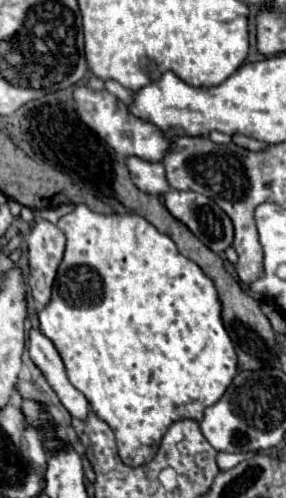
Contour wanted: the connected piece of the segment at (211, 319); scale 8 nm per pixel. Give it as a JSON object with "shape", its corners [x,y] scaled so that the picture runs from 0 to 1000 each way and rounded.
{"shape":[[[276,410],[276,414],[262,414],[255,426],[213,434],[199,454],[234,474],[234,498],[227,498],[220,526],[199,542],[199,562],[185,574],[178,606],[136,627],[136,659],[150,663],[150,671],[164,671],[164,679],[178,679],[199,707],[213,711],[220,731],[234,739],[241,767],[276,787],[297,791],[297,799],[318,811],[318,823],[360,847],[374,847],[381,859],[395,863],[395,871],[409,880],[409,900],[416,900],[423,924],[465,940],[500,936],[542,920],[563,880],[584,867],[584,859],[598,855],[598,847],[647,843],[647,839],[668,839],[689,847],[710,843],[710,823],[724,815],[752,811],[780,795],[780,787],[808,771],[815,755],[829,751],[829,711],[822,711],[801,671],[787,667],[780,643],[773,643],[773,606],[766,606],[759,582],[752,582],[745,566],[710,550],[710,542],[675,522],[626,510],[612,486],[584,470],[563,470],[556,462],[542,462],[542,454],[521,450],[486,430],[406,428],[395,434],[367,434],[367,430],[339,430],[339,426],[311,422],[297,410]]]}

